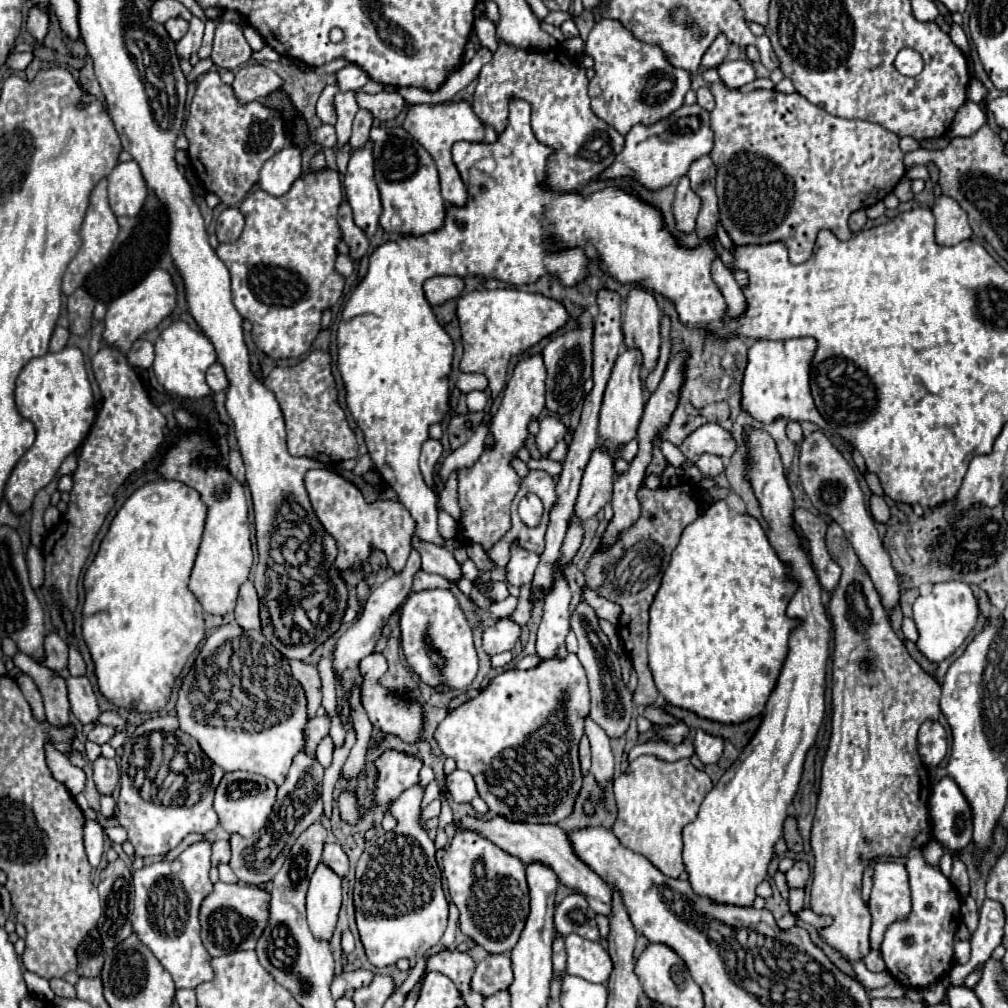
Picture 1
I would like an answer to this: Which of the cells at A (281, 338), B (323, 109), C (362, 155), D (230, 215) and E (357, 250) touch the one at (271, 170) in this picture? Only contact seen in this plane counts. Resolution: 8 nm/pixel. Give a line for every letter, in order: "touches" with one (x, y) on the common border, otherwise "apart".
A: touches (281, 194)
B: apart
C: apart
D: apart
E: apart

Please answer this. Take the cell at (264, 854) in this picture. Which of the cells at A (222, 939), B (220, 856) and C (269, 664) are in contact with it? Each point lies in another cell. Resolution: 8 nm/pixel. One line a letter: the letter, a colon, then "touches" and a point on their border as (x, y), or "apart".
A: touches (250, 884)
B: touches (230, 849)
C: touches (292, 763)

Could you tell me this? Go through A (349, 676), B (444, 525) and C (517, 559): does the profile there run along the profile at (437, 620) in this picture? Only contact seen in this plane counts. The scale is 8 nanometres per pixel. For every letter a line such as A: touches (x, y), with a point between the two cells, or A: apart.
A: touches (405, 598)
B: apart
C: apart

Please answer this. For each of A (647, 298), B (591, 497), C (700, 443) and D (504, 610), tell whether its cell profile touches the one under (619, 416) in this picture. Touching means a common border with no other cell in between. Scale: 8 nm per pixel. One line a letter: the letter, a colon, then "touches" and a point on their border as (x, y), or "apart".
A: touches (641, 355)
B: touches (611, 455)
C: apart
D: apart

